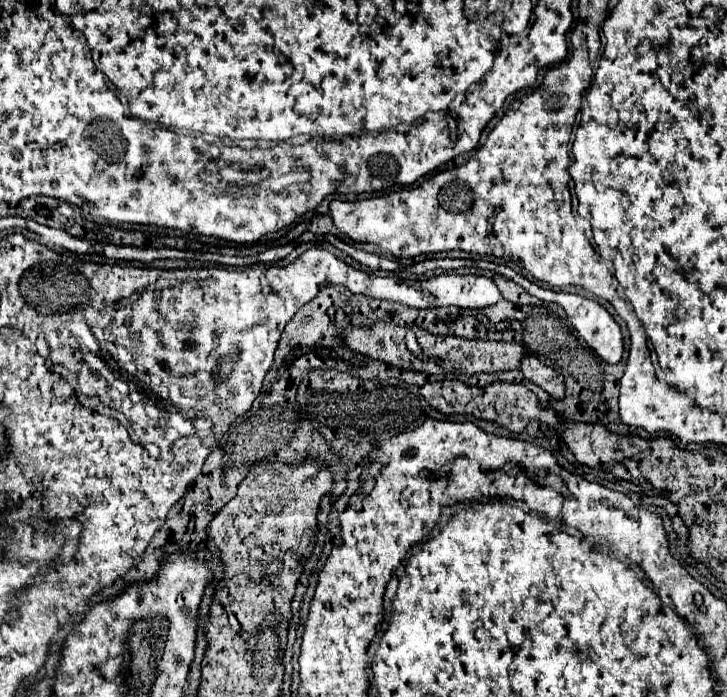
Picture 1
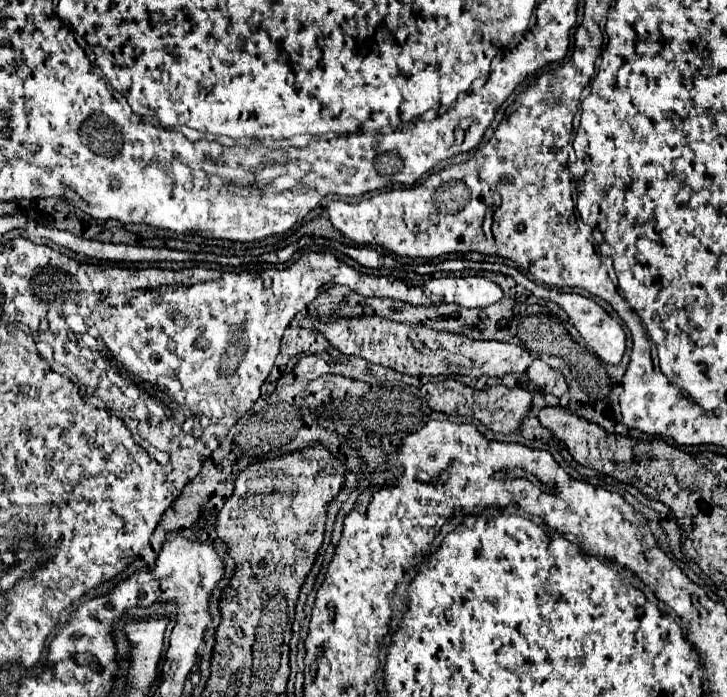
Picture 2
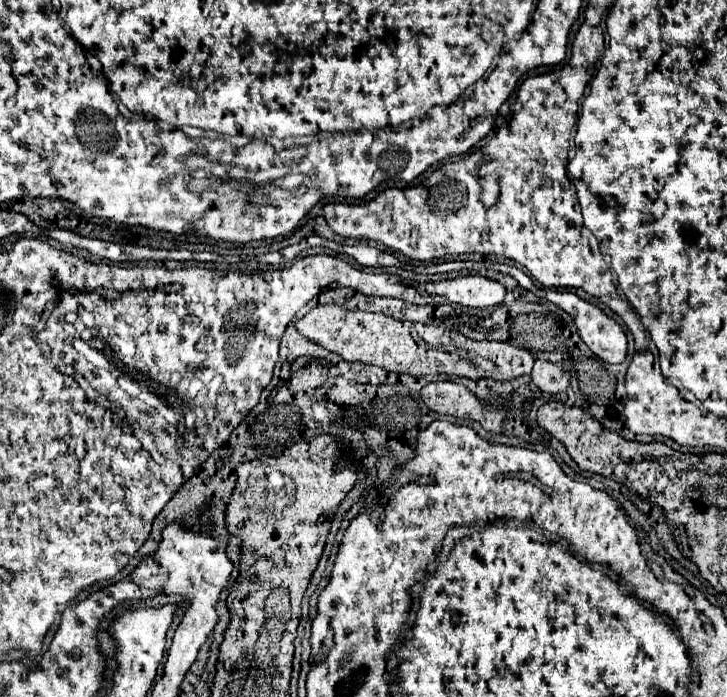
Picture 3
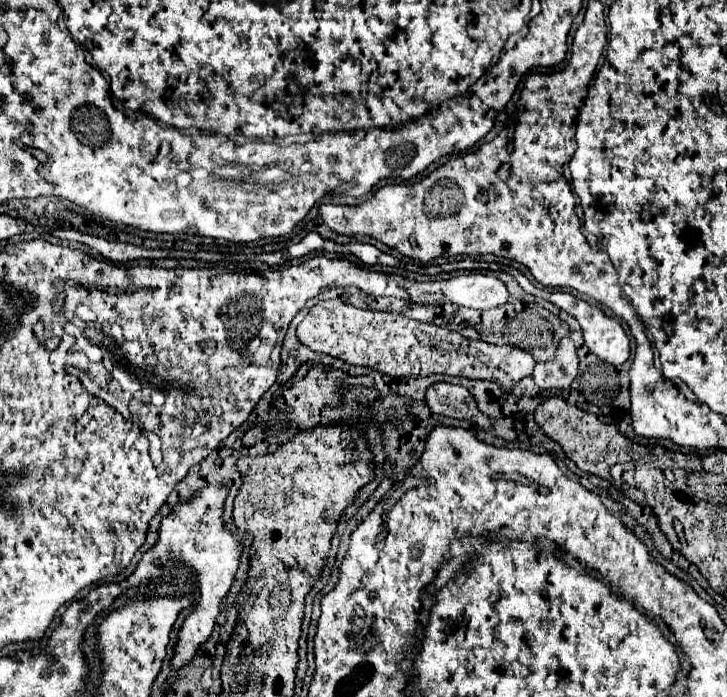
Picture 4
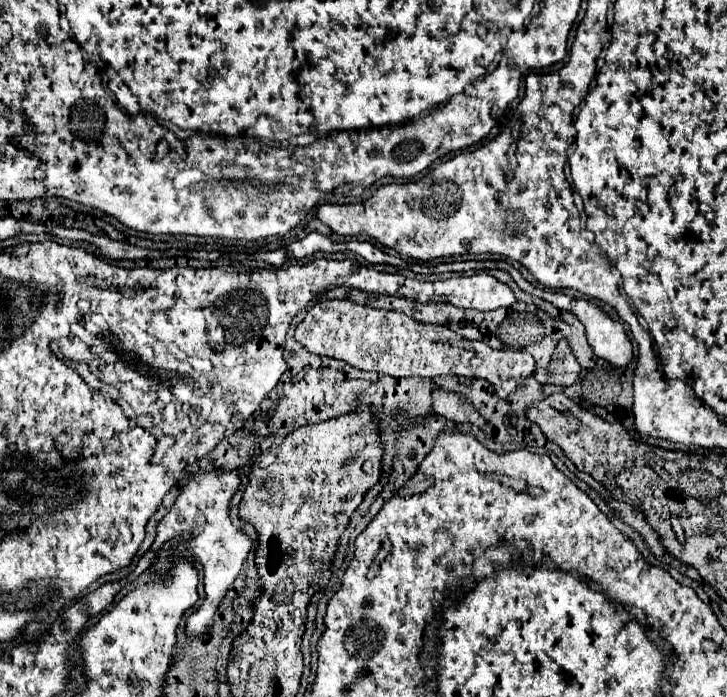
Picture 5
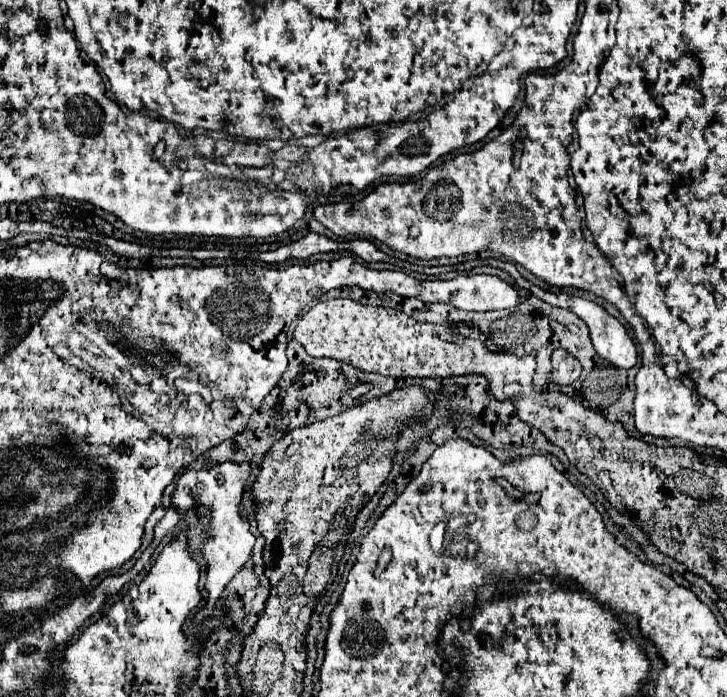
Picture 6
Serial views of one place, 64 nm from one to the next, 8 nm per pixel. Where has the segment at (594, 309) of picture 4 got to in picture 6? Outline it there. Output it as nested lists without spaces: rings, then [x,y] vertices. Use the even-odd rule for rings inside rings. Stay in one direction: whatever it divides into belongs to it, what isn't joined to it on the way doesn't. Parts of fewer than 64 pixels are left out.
[[[494,260],[494,264],[496,264],[496,268],[502,268],[502,270],[506,270],[514,280],[516,280],[516,284],[520,286],[520,288],[524,288],[524,290],[528,290],[528,292],[532,292],[534,296],[538,296],[538,298],[542,298],[544,302],[548,302],[548,304],[552,304],[552,306],[560,306],[560,308],[566,308],[566,310],[570,310],[570,312],[574,312],[576,316],[580,316],[584,322],[586,322],[586,326],[590,328],[590,338],[592,338],[592,344],[594,344],[594,350],[604,358],[604,360],[608,360],[610,364],[614,364],[614,366],[618,366],[618,368],[632,368],[634,364],[636,364],[636,346],[634,346],[634,342],[632,342],[632,338],[628,336],[628,332],[626,332],[626,328],[614,318],[614,316],[610,316],[602,306],[598,306],[596,302],[590,302],[590,300],[584,300],[584,298],[578,298],[578,296],[568,296],[568,294],[552,294],[552,292],[546,292],[546,290],[542,290],[540,286],[534,286],[534,284],[530,284],[526,278],[522,278],[520,274],[518,274],[518,270],[516,270],[516,266],[514,264],[510,264],[510,262],[502,262],[502,260]]]

